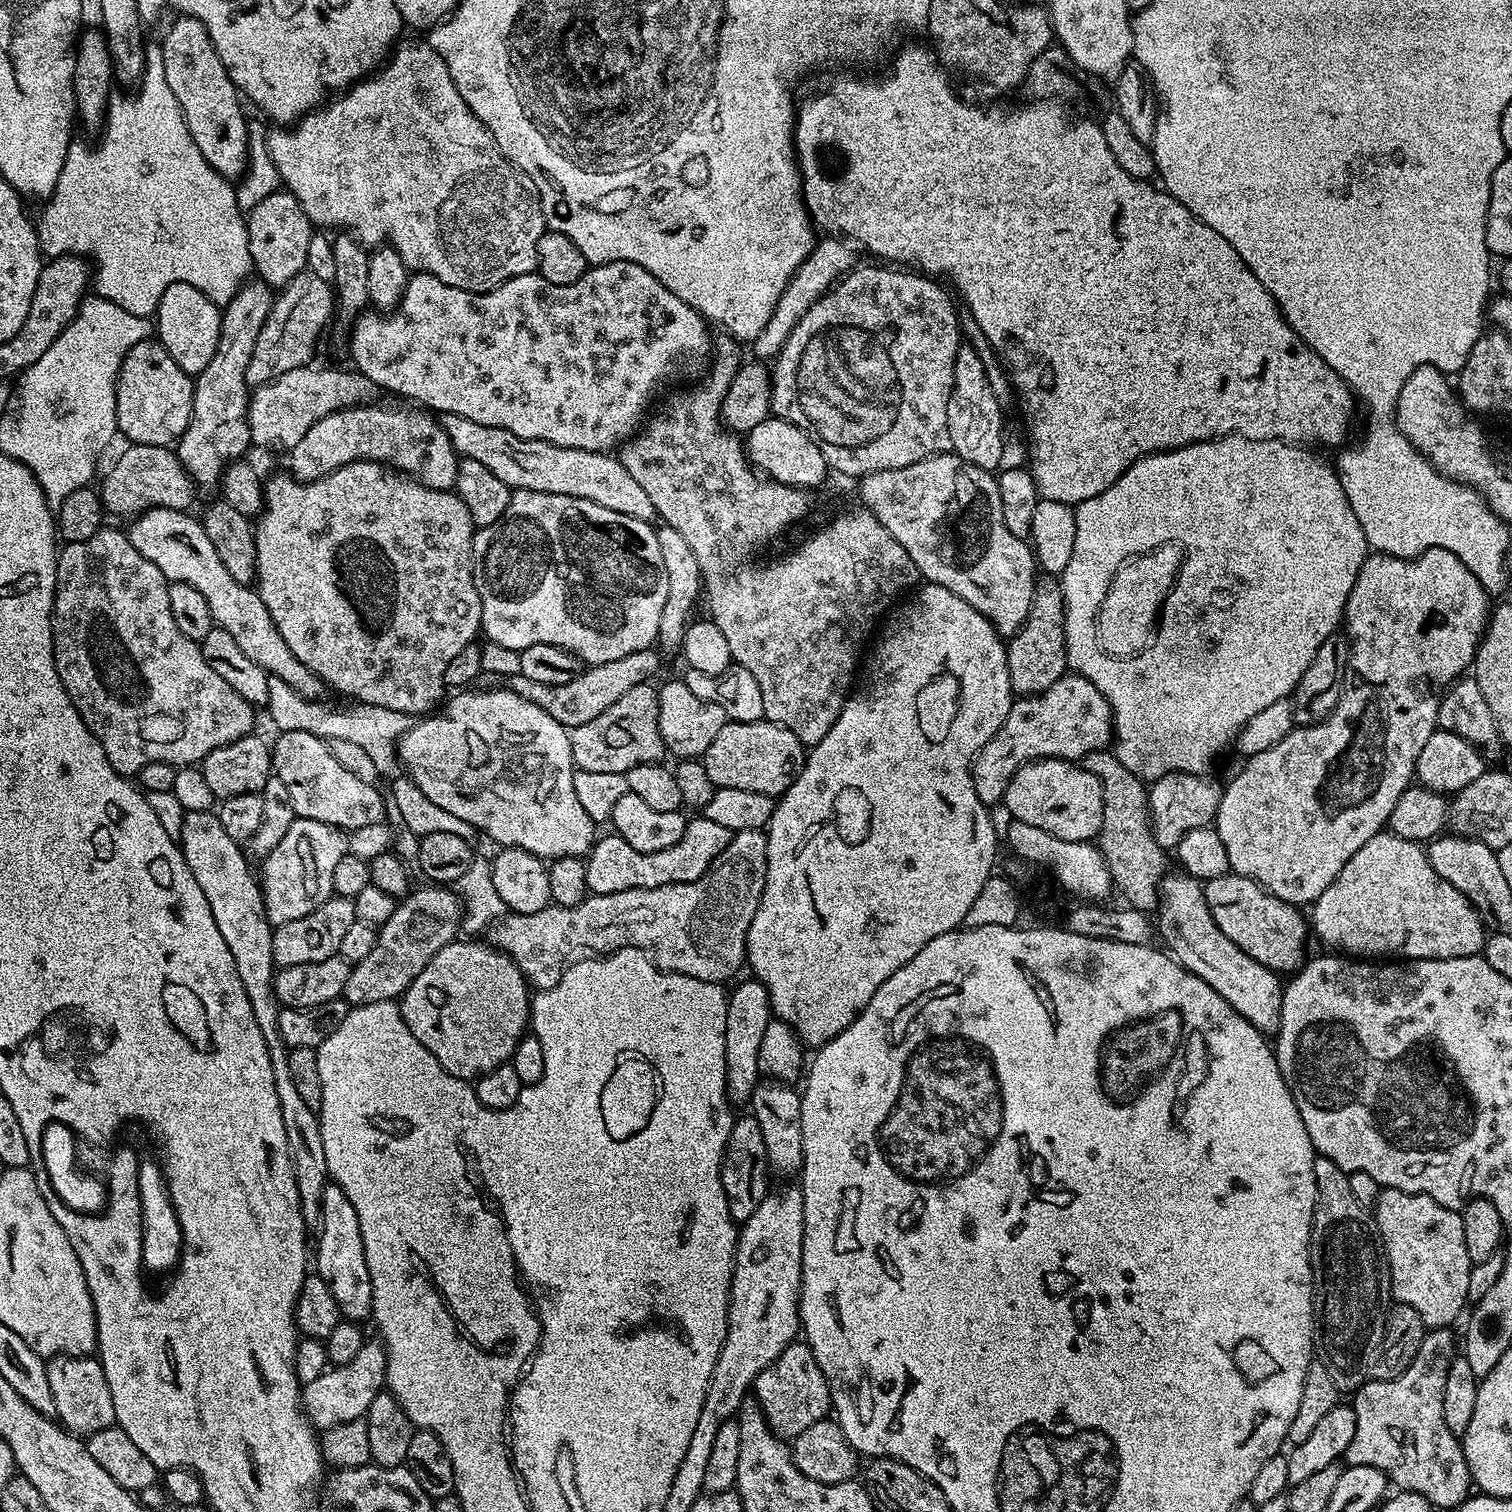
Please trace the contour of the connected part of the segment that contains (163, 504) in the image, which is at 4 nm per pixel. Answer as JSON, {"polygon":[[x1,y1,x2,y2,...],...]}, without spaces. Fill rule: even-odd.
{"polygon":[[134,443,127,447,98,484,105,513,132,518,148,508,173,508,179,512,191,509,194,481,171,447]]}

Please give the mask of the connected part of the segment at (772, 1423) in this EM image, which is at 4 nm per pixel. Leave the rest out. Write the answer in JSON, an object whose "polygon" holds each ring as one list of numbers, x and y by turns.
{"polygon":[[804,1342,789,1344,774,1363,768,1364,757,1374,754,1381,754,1399,760,1405,768,1428,778,1437,794,1438,802,1430,825,1419,832,1406,828,1379,816,1364,812,1349]]}

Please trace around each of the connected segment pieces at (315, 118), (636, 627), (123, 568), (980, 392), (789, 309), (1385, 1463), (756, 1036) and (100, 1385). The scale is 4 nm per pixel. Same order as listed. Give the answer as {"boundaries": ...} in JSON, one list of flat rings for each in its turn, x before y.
{"boundaries":[[[427,39,408,40,405,44,397,43,379,71,341,91,332,99,323,106,313,108,291,126,276,126,268,133,269,156,277,168,280,184,292,192,294,198,298,198,306,218,312,225,320,230,340,227,336,229,343,230,365,246,380,246,387,242,413,273,428,272,434,278,467,292,489,292,491,288,497,288,516,276,536,272,536,247,538,238,546,230,545,213,541,205,539,208,535,198,528,193,529,185,522,179,521,173,517,172,510,161,500,153,488,128,468,109,462,94,458,94,446,70,446,64,428,45]],[[529,488,513,491,510,506,502,514,502,518,490,526,477,527,473,531,472,573,474,586,478,590,478,598,482,606,480,626,483,635,488,635,486,637,489,641,498,646,508,647,512,651,520,653,526,646,549,644,573,652,585,665,591,666,602,662,614,662,614,658,626,658,626,654,634,654,651,648,657,643,660,635,662,606,666,606,668,583,666,582,666,565,662,562,662,550,658,546,656,537,656,528,638,518,618,514,618,510,606,510,606,506,598,506,598,502,590,502,586,498,535,492]],[[101,527,100,531,94,534,94,538,86,538,86,542,74,542,73,544,64,544,59,549,56,558,56,597,52,603,52,657,58,670,58,678,70,698,70,702,78,710,82,722,98,738,110,766,122,776,131,777,142,770,150,762,166,762,177,766,196,766,210,755,214,750,226,746,230,742,238,742,238,738,249,735,256,724,257,709,226,678,210,670,210,662,202,658,202,650,197,641,186,638,182,630,174,623,174,618,170,614,170,598,168,597,169,581,150,562,150,558,142,558,138,550,130,542,127,531,116,528]],[[968,346,960,347,954,362,954,382,948,403,948,429,950,430,952,452,963,458,967,464,978,466,987,472,992,472,1001,467,1000,459,1004,456,1004,440,1000,435,1004,432,1004,416,1000,413,1000,400,996,397,991,382,988,381,988,372,984,369,979,354]],[[826,236,823,238,824,238,824,240,820,241,820,239,819,239,813,245,813,250,812,250,811,254,807,256,807,258,804,260,802,266,800,266,798,268,798,270,795,271,795,274,792,276,790,282,786,285,782,294,779,296,778,302,776,302,775,306,772,308,771,316,768,318,766,324,764,325,762,330,759,331,759,334,755,337,755,339,753,341,751,341,750,348,752,348,754,354,755,354,755,356,753,356,755,359,770,360,770,359,773,359,774,357,778,356,782,345,785,344,786,338,789,336,789,334,790,334,791,330,794,328,794,326,797,325,798,321,801,320,803,314,806,314,806,310,808,310,810,308,810,306,813,305,813,303,818,299,818,297,823,296,828,291,828,289,833,287,841,279,842,275,845,275,846,273,850,272,852,270,853,266,855,265,856,261,854,261,854,256,851,252,851,250,853,251,853,249,843,239,840,239,839,237,836,237,836,236]],[[1433,1328,1425,1331,1422,1346,1414,1362,1398,1378,1393,1380,1369,1379,1367,1384,1357,1388,1350,1403,1356,1411,1358,1427,1354,1429,1354,1442,1343,1454,1343,1459,1354,1466,1374,1466,1388,1475,1397,1489,1417,1492,1429,1500,1433,1509,1451,1510,1470,1495,1468,1463,1464,1460,1464,1445,1446,1426,1442,1418,1442,1394,1446,1390,1446,1374,1458,1352,1458,1344,1452,1341,1452,1328]],[[747,978,737,986,733,992,727,993,728,1005,726,1006,726,1034,724,1035,724,1057,726,1058,726,1090,729,1101,733,1105,747,1105,752,1099,752,1091,756,1089,758,1079,761,1077,758,1066,758,1046,762,1046,762,1034,766,1034,768,1021,773,1019,772,1006,768,1003,768,991,761,980]],[[54,1356,47,1361,50,1394,54,1394,54,1416,73,1436,87,1438,116,1424,114,1398,99,1359,92,1356]]]}

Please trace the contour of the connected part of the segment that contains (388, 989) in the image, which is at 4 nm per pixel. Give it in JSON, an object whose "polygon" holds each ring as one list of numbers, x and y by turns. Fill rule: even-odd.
{"polygon":[[424,886,416,893,413,891,407,898,401,899,394,914,390,914,388,921,379,925,374,950,362,958,352,967,352,977,346,982,344,987,343,999,349,1000,349,1005,359,1006,370,1002,382,1002,383,1000,396,1000,403,997,404,991,411,986,414,978,426,970,426,966,442,950,442,946,451,944,457,939,458,933,462,928,462,900,459,895,452,893,453,889,448,886]]}

